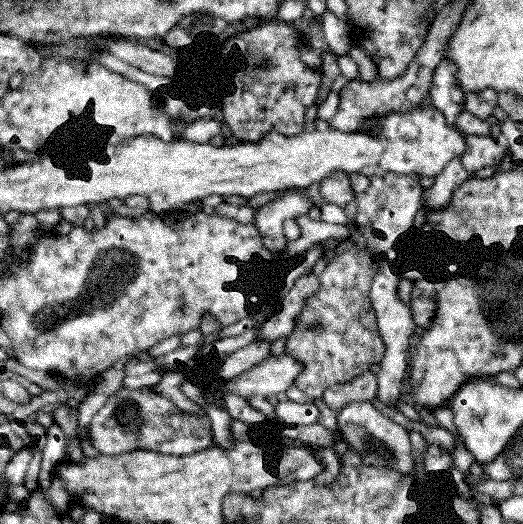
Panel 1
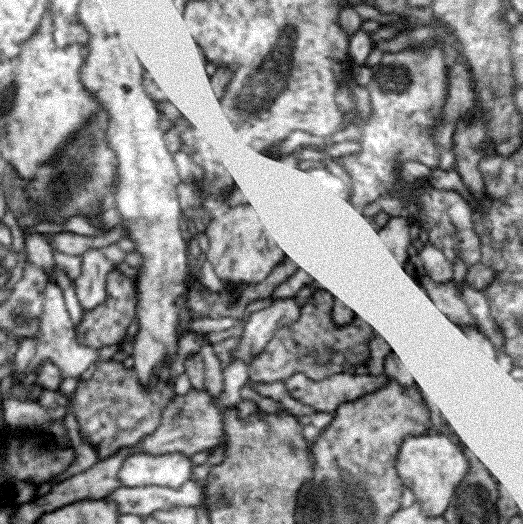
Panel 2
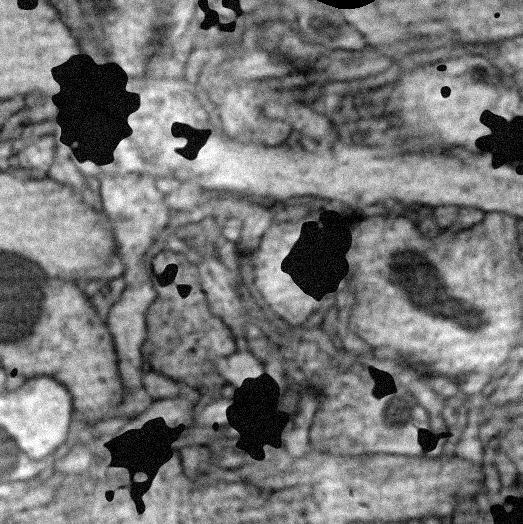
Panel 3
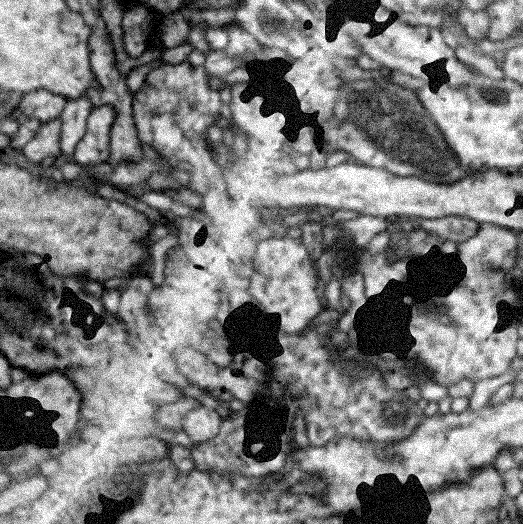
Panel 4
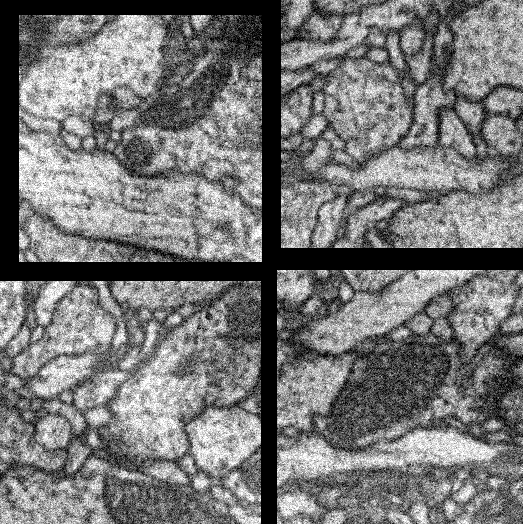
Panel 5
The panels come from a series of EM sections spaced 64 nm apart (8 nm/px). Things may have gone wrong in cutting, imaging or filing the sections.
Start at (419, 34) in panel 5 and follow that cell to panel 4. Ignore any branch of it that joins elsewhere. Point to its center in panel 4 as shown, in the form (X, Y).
(137, 31)

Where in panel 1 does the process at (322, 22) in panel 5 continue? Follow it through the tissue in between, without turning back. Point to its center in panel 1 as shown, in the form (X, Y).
(329, 62)

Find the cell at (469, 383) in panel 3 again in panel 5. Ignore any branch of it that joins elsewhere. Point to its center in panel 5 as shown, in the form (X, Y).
(84, 128)

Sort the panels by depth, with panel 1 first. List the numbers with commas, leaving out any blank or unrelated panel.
1, 3, 2, 4, 5

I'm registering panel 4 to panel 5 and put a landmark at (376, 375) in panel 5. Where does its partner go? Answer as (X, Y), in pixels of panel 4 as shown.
(417, 115)

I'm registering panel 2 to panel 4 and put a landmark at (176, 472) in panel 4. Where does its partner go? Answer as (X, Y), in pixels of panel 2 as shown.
(489, 284)

